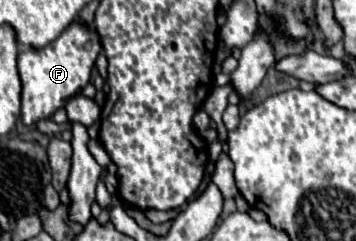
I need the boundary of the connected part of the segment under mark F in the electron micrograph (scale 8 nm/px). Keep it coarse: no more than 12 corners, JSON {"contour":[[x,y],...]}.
{"contour":[[74,20],[44,48],[20,46],[22,122],[50,118],[102,52]]}

